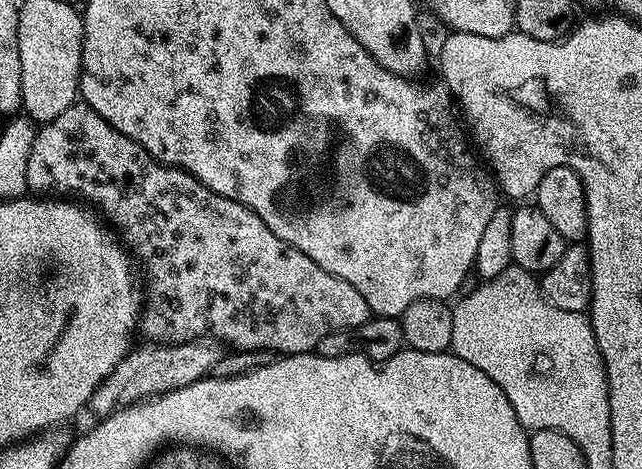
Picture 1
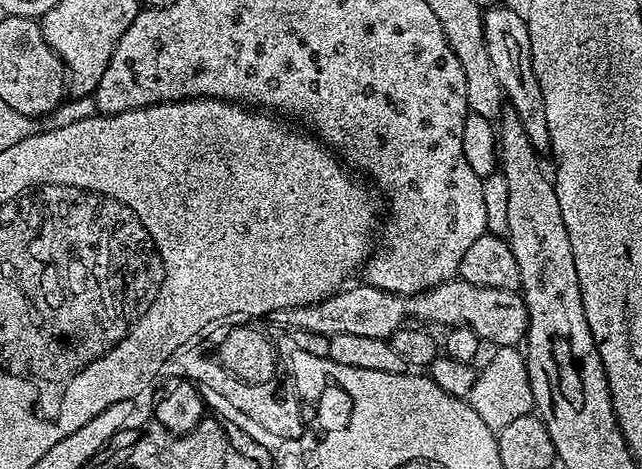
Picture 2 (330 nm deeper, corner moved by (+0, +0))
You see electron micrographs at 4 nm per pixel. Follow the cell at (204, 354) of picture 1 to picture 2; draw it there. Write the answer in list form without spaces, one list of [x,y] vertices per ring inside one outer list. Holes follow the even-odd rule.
[[[459,278],[447,280],[428,292],[413,296],[395,296],[392,292],[378,290],[363,282],[357,284],[357,288],[345,286],[322,302],[314,302],[310,306],[278,310],[274,313],[274,320],[300,332],[313,332],[321,338],[334,334],[359,334],[365,338],[388,340],[409,321],[423,322],[428,326],[466,326],[474,330],[481,341],[488,343],[489,340],[492,346],[516,346],[528,335],[528,311],[519,291],[474,286]]]

